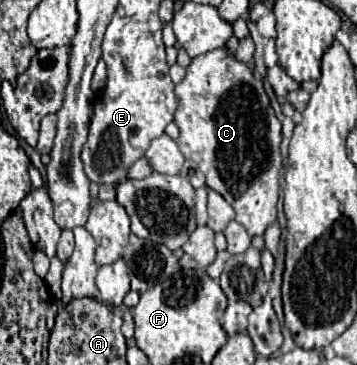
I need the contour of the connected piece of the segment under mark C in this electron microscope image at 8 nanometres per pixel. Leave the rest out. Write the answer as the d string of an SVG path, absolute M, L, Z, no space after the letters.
M220 47L218 51L208 51L206 55L198 55L198 57L192 59L192 63L186 67L186 77L176 85L176 95L180 97L180 103L178 103L178 109L176 109L174 123L176 123L178 129L180 129L180 137L176 139L180 151L184 153L186 159L192 159L192 161L204 171L204 175L206 175L206 185L208 185L210 189L218 191L218 193L234 207L234 211L236 211L236 221L246 227L248 235L250 235L250 237L264 235L264 231L276 221L276 203L278 203L278 195L280 195L278 171L280 171L280 167L282 167L282 159L280 159L280 139L282 139L282 137L280 137L280 129L282 129L282 125L280 125L280 121L276 119L274 109L270 107L270 101L268 101L268 95L264 93L262 83L254 79L254 75L252 75L252 71L250 71L248 65L240 63L240 61L238 61L236 57L232 57L232 55L226 55L226 49Z

